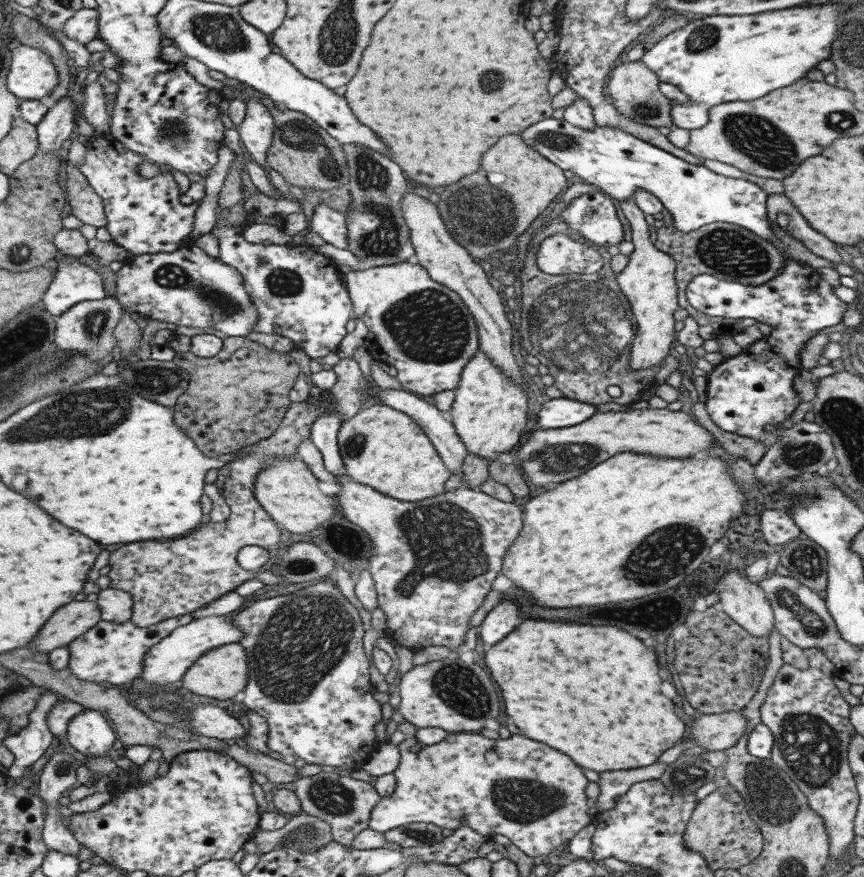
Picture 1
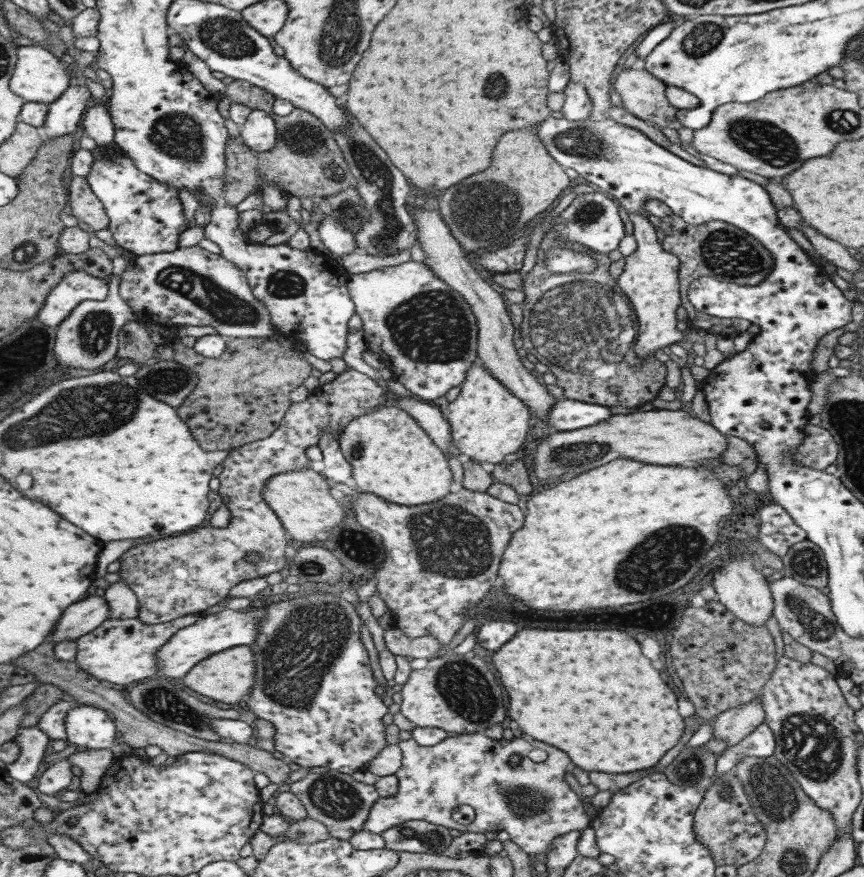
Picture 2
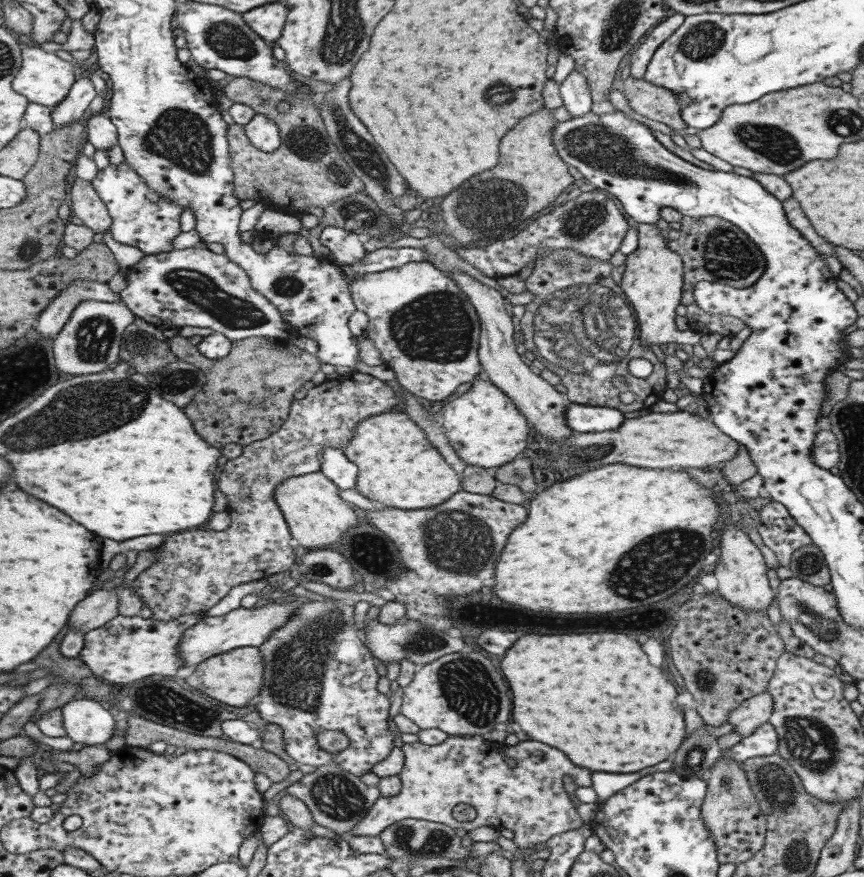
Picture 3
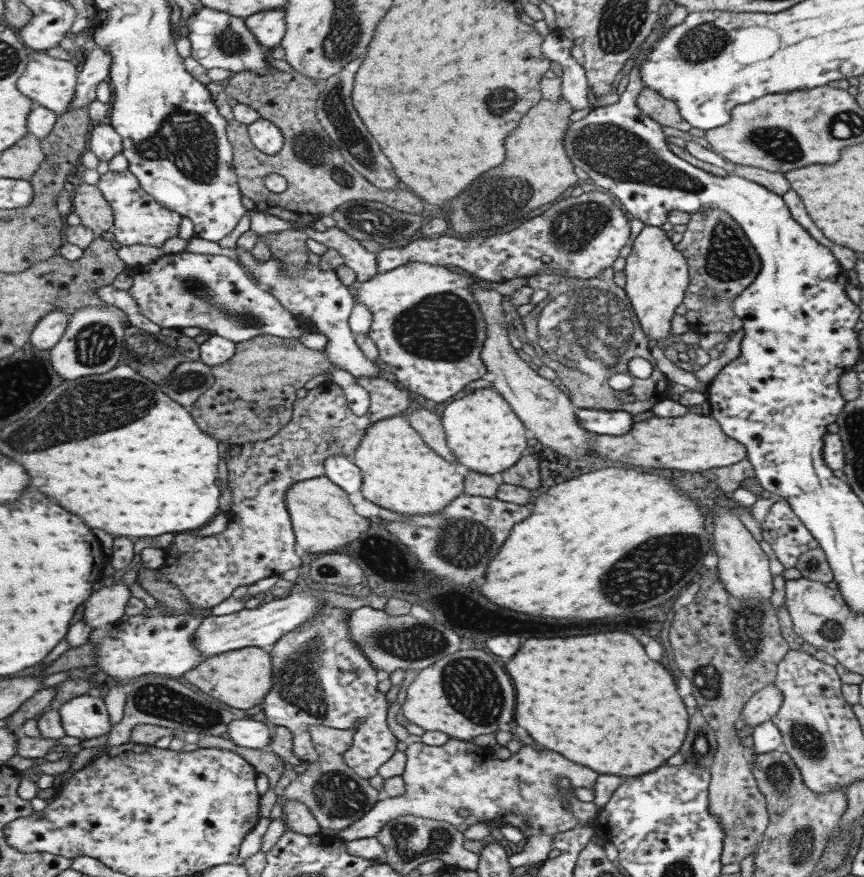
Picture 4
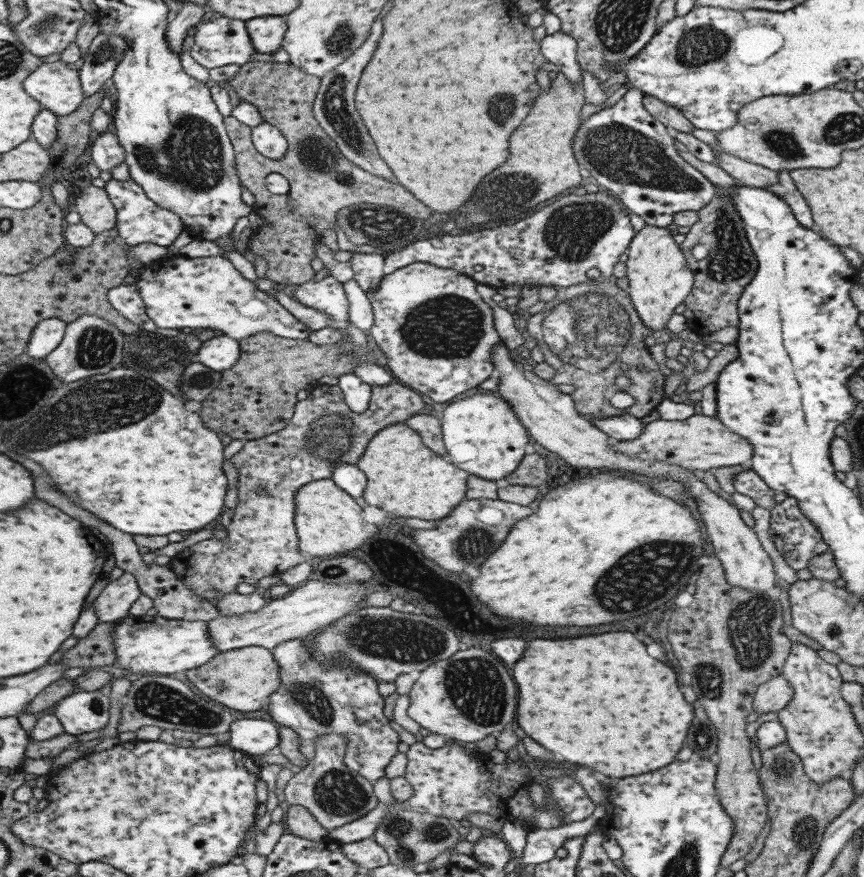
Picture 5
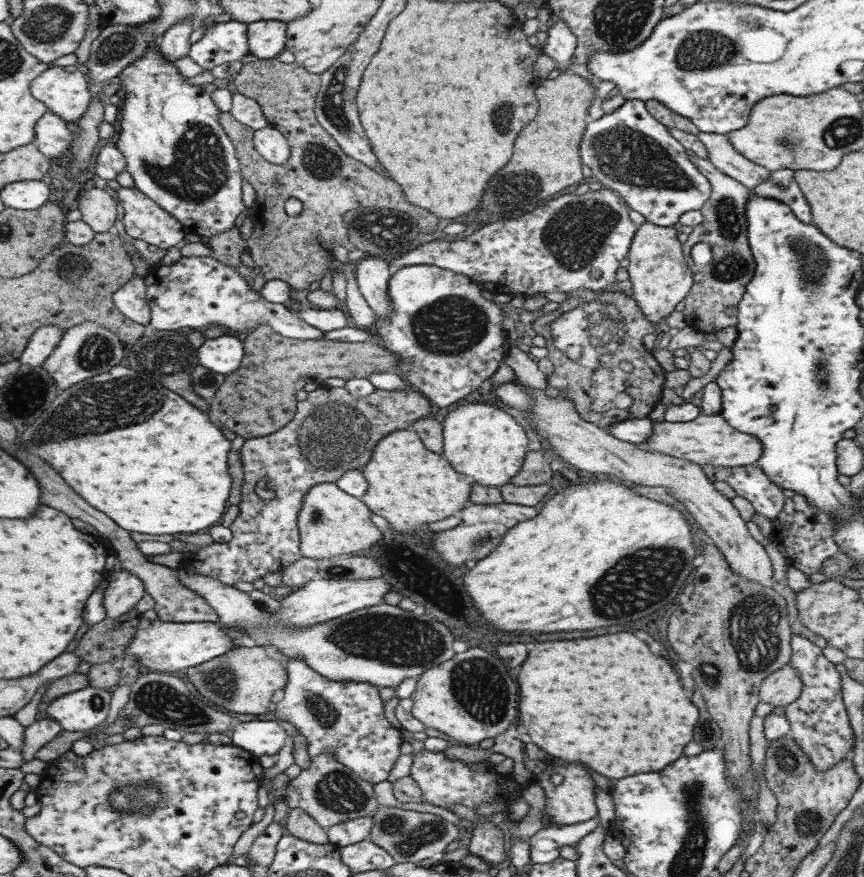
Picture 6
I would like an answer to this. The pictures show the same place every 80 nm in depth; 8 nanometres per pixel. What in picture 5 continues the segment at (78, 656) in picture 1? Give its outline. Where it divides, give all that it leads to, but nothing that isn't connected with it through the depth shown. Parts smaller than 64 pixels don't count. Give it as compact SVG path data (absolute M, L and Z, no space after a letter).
M125 615L115 622L112 630L114 661L127 672L146 672L159 675L175 674L205 664L218 652L208 638L207 623L173 620L156 615L133 617Z

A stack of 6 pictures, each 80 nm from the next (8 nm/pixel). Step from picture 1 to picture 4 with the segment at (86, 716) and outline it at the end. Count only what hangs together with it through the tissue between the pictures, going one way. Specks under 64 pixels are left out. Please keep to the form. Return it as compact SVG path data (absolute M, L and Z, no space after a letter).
M83 695L70 703L62 704L57 712L61 714L61 722L63 722L63 728L65 728L66 734L85 741L103 736L109 732L109 716L103 702L103 698L99 696L97 698L97 696Z

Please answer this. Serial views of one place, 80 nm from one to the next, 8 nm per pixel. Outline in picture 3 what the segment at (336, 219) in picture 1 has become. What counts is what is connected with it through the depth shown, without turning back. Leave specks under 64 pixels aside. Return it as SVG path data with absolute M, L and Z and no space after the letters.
M329 226L318 235L321 245L329 249L337 266L359 264L367 254L362 248L361 238L341 228Z

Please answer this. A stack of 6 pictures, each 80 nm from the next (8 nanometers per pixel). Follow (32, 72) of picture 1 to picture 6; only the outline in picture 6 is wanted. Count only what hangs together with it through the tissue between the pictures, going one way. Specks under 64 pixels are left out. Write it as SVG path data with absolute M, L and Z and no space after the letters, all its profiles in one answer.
M78 64L66 67L52 65L32 82L32 93L49 107L49 111L58 114L67 123L81 120L93 100L87 74L79 68Z

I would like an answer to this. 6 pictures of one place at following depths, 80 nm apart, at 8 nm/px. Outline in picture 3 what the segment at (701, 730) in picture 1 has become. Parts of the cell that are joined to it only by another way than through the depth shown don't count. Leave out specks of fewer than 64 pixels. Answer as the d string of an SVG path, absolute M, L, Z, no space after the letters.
M767 692L751 696L741 702L735 710L727 713L727 723L733 726L733 733L747 737L753 733L755 728L761 724L768 723L769 716L773 710L773 701Z

